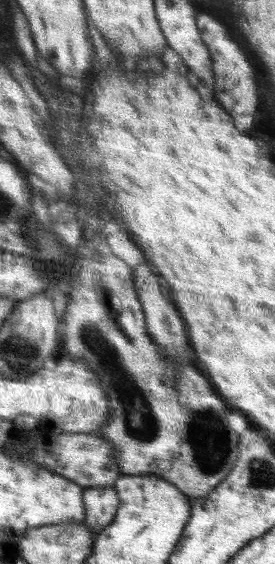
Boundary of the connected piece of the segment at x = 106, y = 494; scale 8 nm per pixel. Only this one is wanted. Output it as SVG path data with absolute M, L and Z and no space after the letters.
M112 485L83 489L83 501L85 522L95 534L114 520L119 507L119 498Z

